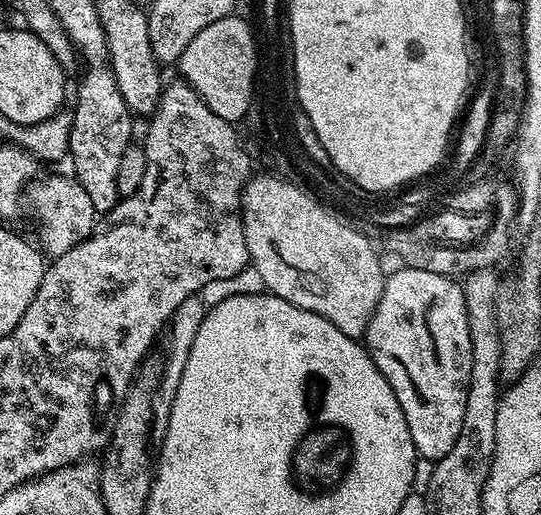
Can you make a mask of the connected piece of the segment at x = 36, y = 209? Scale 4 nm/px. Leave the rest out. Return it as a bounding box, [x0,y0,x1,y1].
[27,175,99,257]

